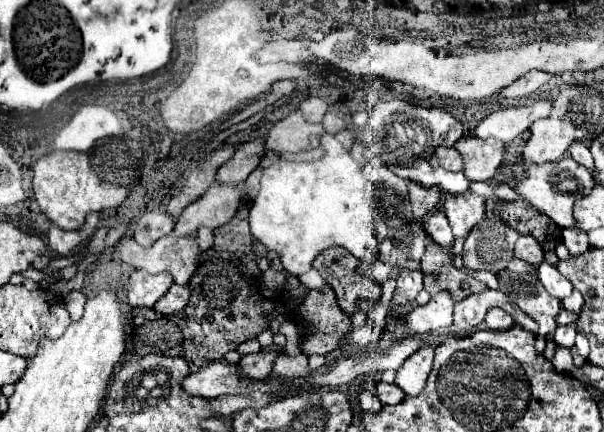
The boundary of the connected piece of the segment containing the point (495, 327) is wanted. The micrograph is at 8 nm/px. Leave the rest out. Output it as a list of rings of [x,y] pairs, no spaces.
[[[492,307],[492,309],[486,313],[484,323],[486,323],[488,329],[492,329],[492,331],[504,331],[504,329],[514,327],[514,321],[512,321],[512,317],[508,315],[508,311],[504,311],[504,309],[500,309],[500,307]]]

